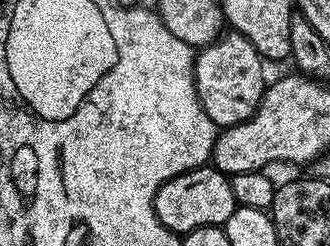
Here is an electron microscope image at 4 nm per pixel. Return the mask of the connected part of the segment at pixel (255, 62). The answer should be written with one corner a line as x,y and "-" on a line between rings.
237,32
223,33
221,38
218,38
212,44
201,47
195,53
194,87
204,112
208,112
208,116
214,122
215,127
225,128
247,122
258,111
258,105
268,85
266,70
262,65
264,65
262,55
256,52
254,45
244,35

